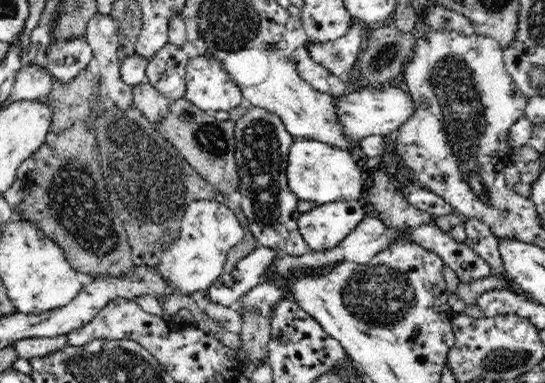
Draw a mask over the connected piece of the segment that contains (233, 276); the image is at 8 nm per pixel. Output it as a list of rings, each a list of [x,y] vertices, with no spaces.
[[[259,245],[249,256],[238,259],[237,266],[230,273],[224,272],[209,288],[207,288],[206,293],[207,296],[209,296],[209,301],[237,311],[237,302],[239,302],[239,298],[245,296],[253,286],[259,283],[261,274],[274,262],[278,255],[279,251],[277,249]]]

